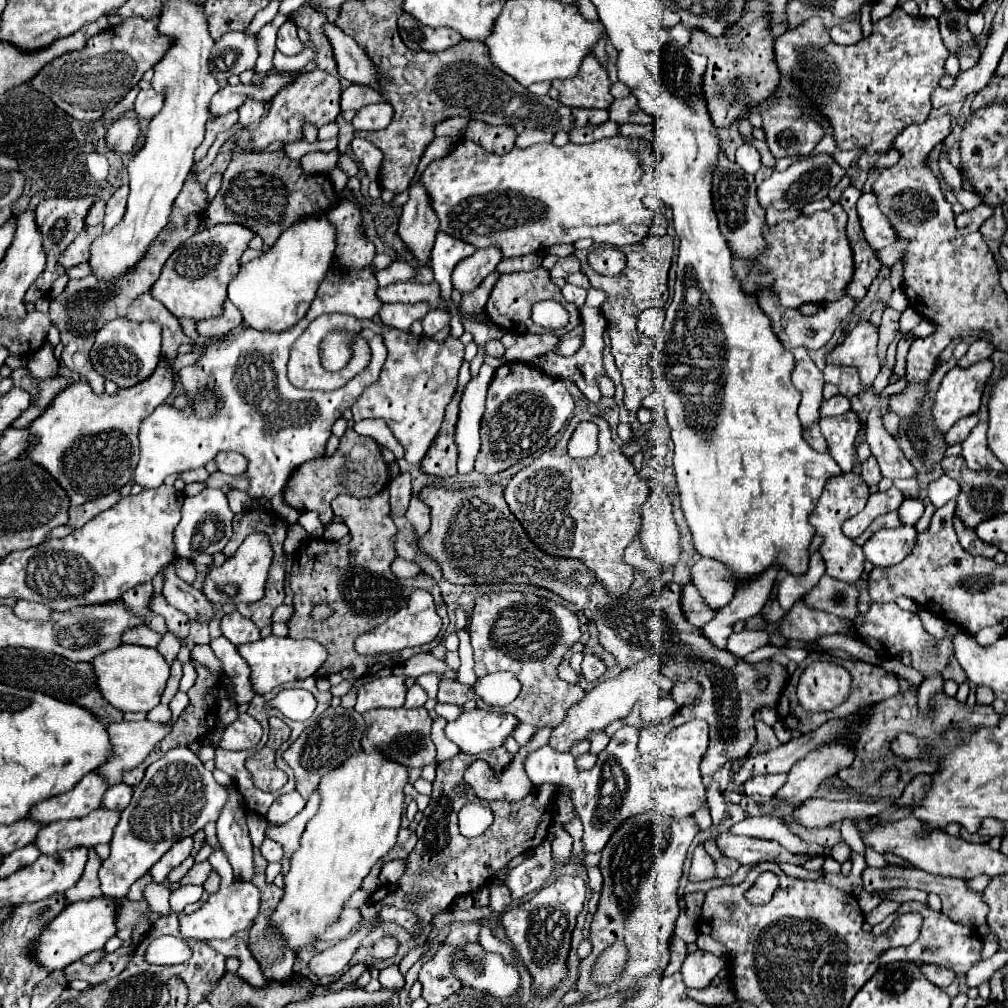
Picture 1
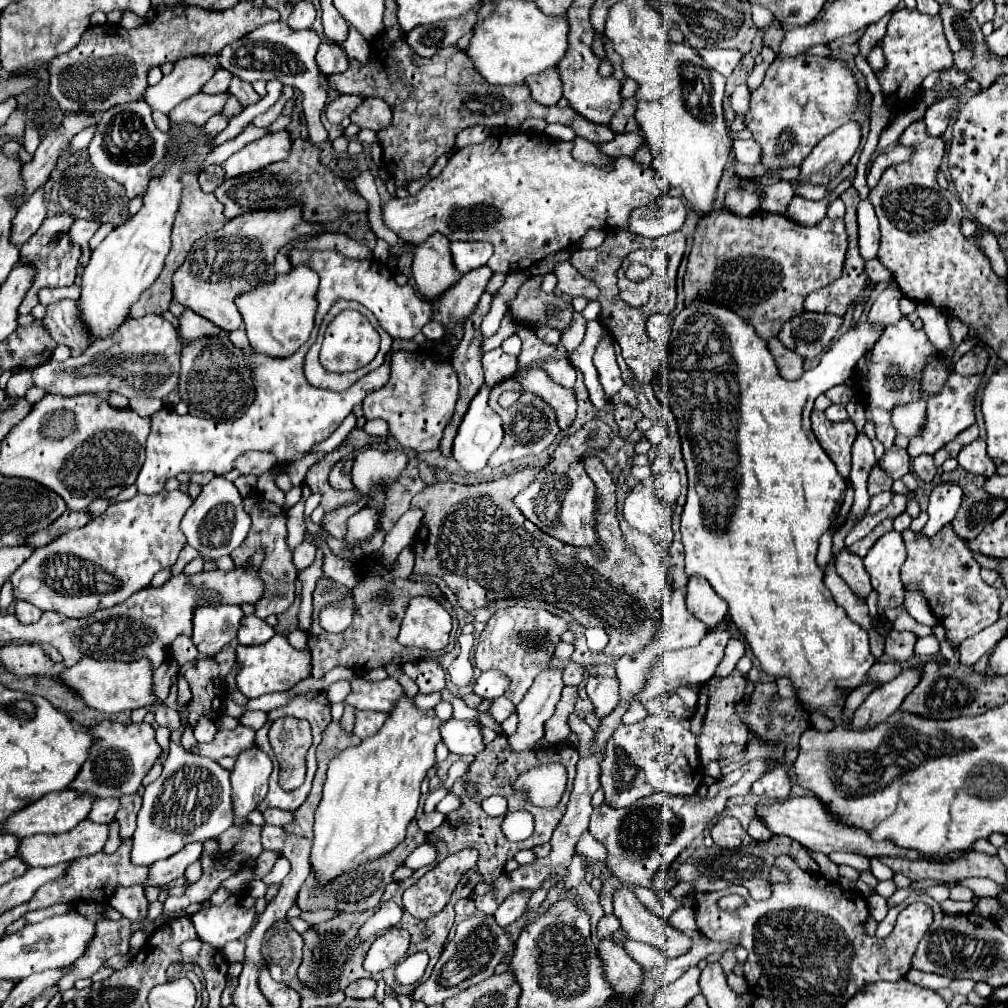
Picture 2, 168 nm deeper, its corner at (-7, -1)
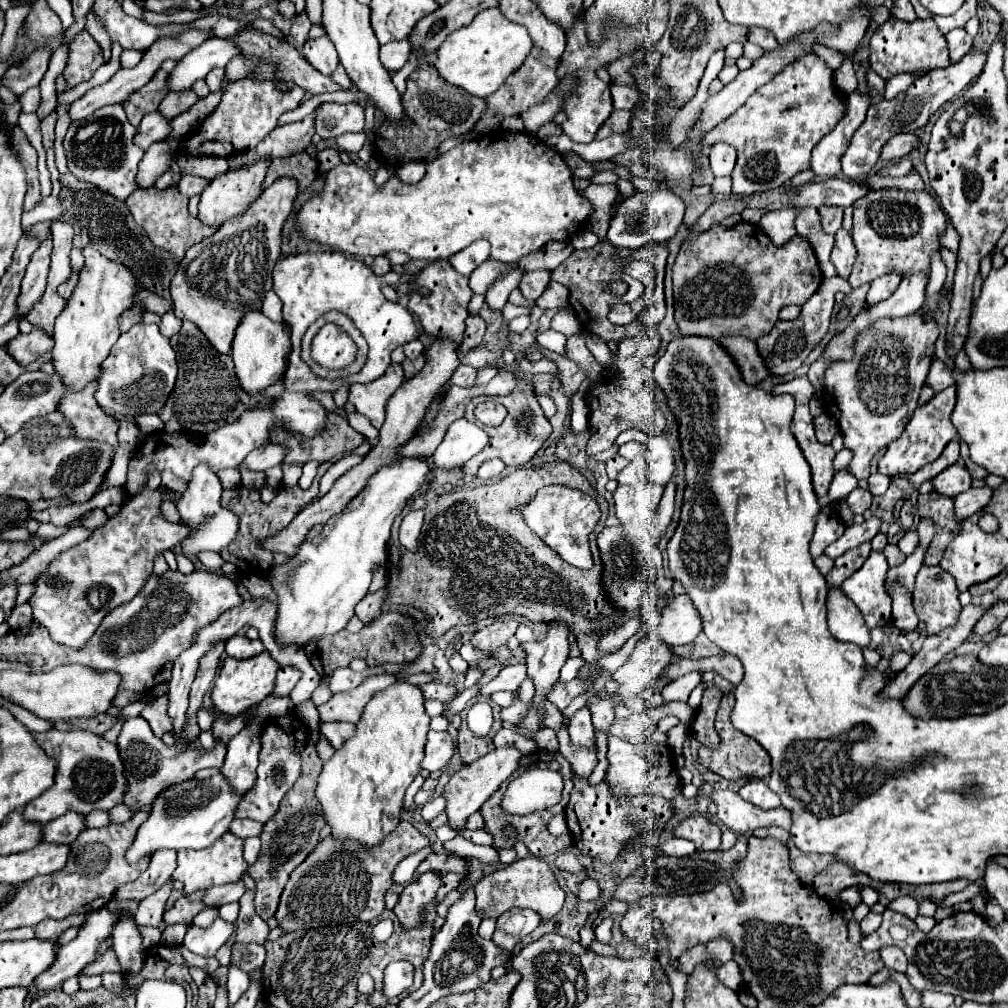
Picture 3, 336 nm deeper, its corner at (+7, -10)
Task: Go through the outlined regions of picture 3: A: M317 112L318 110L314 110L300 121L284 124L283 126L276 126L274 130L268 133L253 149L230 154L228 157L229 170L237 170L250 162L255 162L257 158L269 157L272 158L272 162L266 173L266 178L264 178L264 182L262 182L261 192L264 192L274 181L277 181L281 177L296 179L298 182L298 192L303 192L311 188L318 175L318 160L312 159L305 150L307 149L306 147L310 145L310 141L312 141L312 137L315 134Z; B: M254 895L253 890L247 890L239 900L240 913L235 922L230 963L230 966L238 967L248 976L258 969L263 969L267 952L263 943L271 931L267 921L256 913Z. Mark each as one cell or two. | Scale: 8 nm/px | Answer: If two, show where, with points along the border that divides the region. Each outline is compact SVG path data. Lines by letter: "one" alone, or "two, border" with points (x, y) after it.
A: two, border (304, 151), (299, 151), (286, 157), (272, 158)
B: two, border (234, 942), (245, 943), (255, 941), (262, 944)

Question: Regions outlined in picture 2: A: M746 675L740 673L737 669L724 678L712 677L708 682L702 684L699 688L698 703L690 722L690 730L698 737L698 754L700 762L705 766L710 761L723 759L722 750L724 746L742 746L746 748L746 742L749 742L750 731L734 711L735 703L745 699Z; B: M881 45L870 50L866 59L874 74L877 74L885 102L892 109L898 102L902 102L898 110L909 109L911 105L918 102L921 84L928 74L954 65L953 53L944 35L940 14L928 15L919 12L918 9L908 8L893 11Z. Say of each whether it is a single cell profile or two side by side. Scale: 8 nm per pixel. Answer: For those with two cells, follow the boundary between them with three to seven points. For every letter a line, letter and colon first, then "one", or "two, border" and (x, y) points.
A: one
B: two, border (881, 46), (885, 65), (876, 73)

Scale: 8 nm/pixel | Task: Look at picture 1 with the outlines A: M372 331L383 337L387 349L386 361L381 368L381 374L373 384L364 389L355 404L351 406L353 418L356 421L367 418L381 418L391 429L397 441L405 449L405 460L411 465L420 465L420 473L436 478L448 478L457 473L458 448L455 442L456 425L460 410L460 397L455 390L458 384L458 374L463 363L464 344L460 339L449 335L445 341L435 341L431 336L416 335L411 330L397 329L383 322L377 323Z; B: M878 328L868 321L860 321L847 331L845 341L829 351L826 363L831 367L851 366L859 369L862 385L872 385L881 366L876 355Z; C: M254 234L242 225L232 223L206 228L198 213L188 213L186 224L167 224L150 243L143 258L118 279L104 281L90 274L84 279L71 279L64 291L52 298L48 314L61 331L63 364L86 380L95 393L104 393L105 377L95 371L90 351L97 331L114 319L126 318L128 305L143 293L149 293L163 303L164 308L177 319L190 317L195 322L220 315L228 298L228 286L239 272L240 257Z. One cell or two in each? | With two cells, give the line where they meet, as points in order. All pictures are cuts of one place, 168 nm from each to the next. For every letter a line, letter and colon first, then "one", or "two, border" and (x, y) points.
A: two, border (455, 393), (444, 409), (442, 421), (436, 435), (419, 462), (420, 464)
B: one
C: two, border (205, 228), (200, 232), (192, 234), (166, 259), (158, 276), (150, 285), (148, 292)

